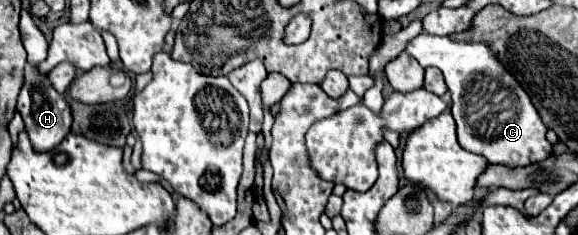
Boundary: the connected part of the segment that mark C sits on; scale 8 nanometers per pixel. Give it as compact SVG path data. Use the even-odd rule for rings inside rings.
M428 33L416 35L404 49L408 55L418 59L422 67L438 67L444 77L446 85L452 95L452 115L458 125L458 143L462 149L486 157L490 163L496 165L508 165L508 167L524 167L532 165L538 161L544 161L552 145L546 139L546 125L542 123L538 111L534 109L528 93L516 83L516 79L510 73L502 73L502 65L498 59L490 53L488 45L484 43L462 43L462 41L452 41L448 37L436 37Z

